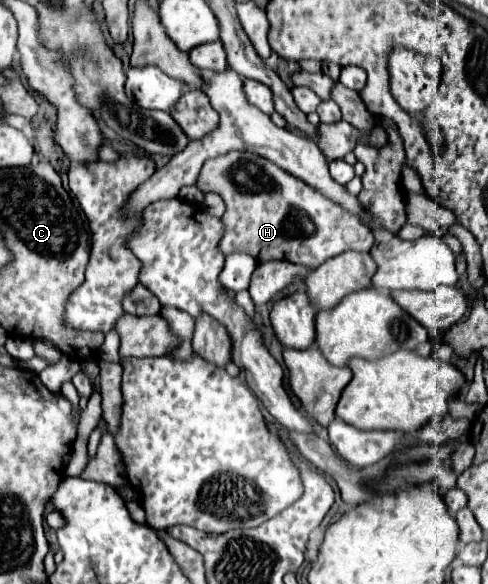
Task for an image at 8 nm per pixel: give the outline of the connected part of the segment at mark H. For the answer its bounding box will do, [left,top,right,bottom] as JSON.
[196,152,374,268]

